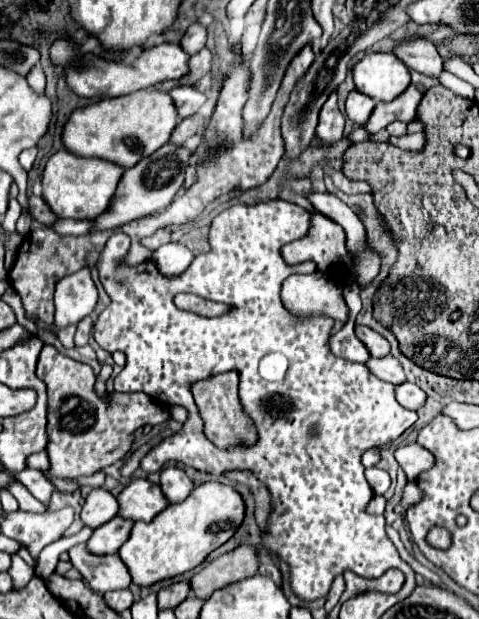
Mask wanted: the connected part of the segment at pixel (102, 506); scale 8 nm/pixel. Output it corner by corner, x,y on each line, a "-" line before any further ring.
94,488
82,506
80,518
82,518
84,526
96,530
102,524
106,524
108,520
112,520
116,516
116,512
118,512
116,498
110,492
106,492
104,488

